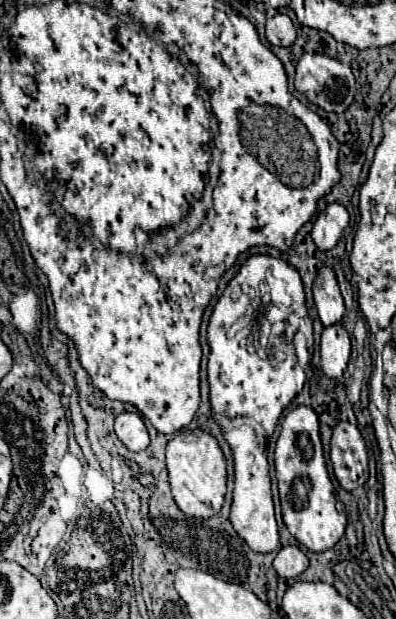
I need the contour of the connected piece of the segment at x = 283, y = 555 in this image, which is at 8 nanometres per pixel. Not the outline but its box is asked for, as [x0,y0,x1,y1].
[273,545,309,579]

